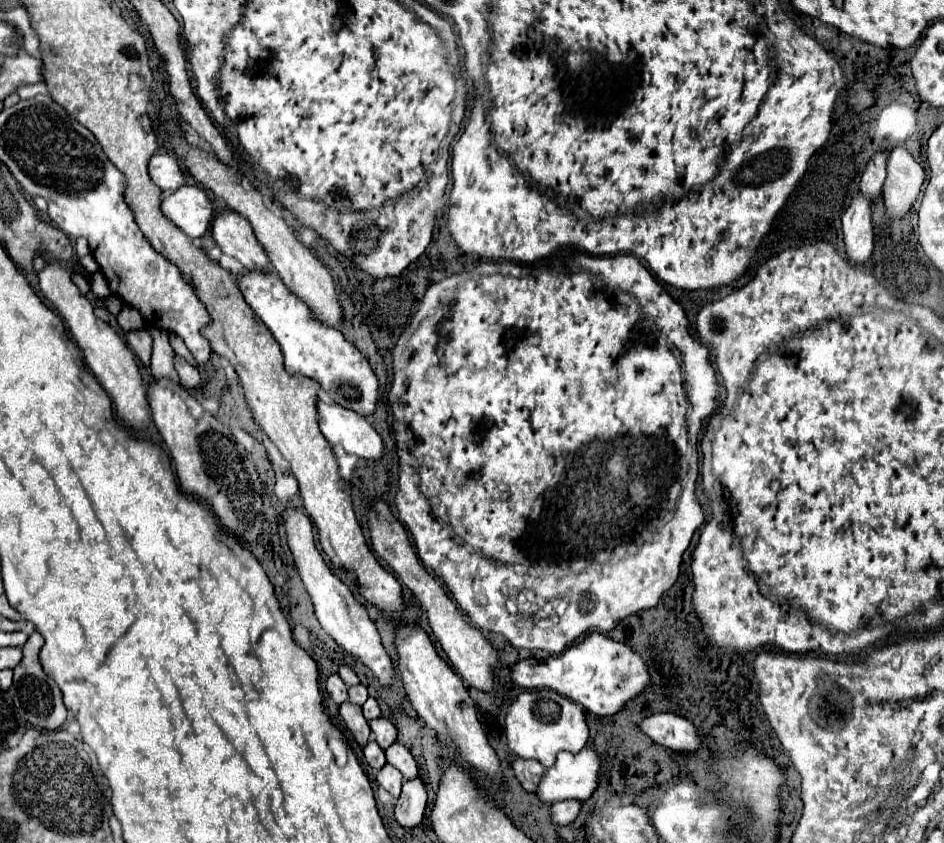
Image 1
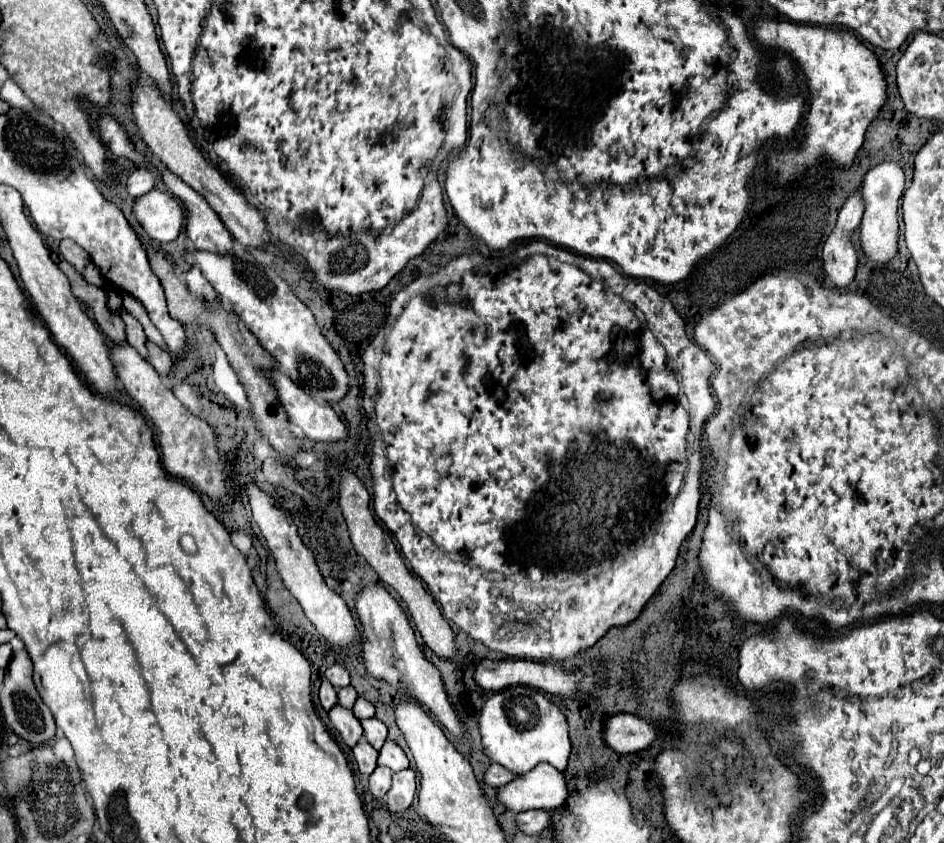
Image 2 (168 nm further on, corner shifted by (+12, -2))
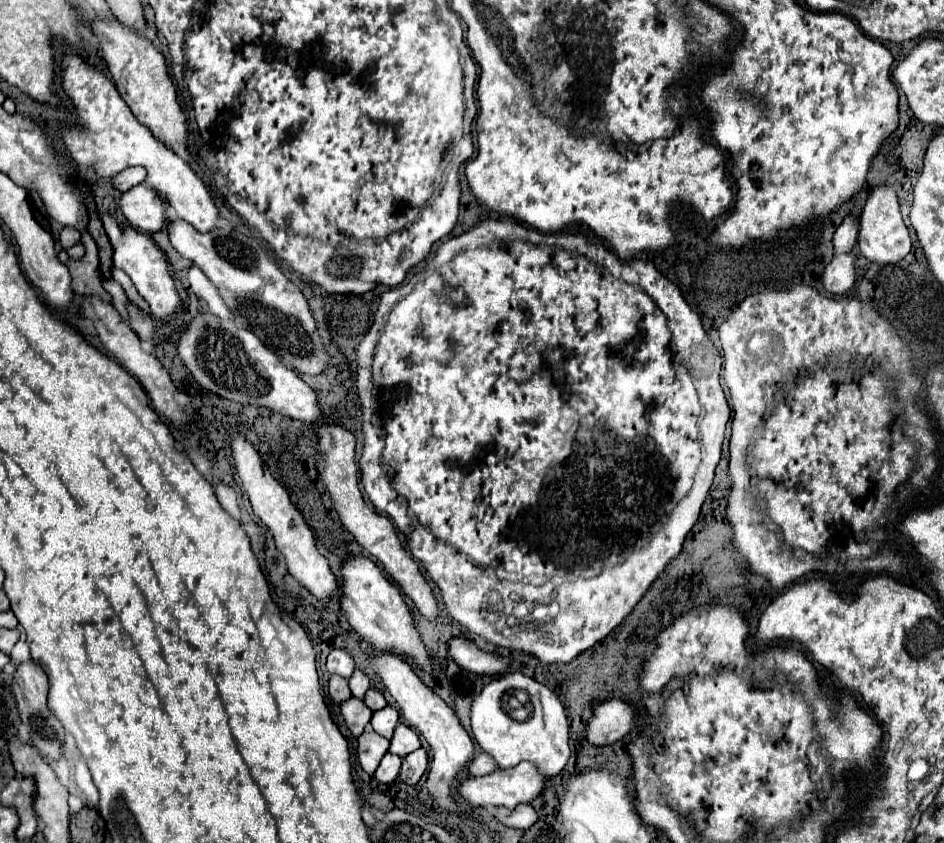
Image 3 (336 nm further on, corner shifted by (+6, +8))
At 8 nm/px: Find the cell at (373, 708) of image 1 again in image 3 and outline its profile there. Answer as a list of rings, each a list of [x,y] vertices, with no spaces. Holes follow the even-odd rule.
[[[370,688],[368,692],[366,692],[366,696],[364,696],[364,702],[366,702],[366,706],[370,708],[370,710],[382,710],[384,706],[386,706],[386,698],[382,696],[382,692],[378,692],[378,690],[374,690],[374,688]]]

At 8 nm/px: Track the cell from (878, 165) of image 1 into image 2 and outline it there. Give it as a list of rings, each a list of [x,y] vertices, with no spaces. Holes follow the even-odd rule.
[[[856,190],[844,202],[844,206],[842,206],[840,214],[838,214],[838,226],[844,232],[852,234],[858,228],[858,224],[862,220],[862,214],[864,214],[864,200],[862,200],[862,192]]]

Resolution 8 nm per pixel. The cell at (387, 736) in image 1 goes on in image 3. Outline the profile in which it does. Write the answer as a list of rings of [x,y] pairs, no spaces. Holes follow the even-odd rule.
[[[386,706],[386,708],[378,710],[378,712],[374,712],[370,724],[372,724],[374,732],[378,732],[380,736],[390,740],[392,734],[394,734],[394,728],[398,724],[398,710],[392,708],[392,706]]]

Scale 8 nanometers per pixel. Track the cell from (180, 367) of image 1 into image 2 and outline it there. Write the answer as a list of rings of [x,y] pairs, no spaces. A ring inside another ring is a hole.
[[[148,342],[148,352],[150,352],[150,364],[154,366],[154,370],[160,376],[168,376],[172,372],[172,368],[174,368],[172,356],[166,350],[162,350],[156,344],[152,344],[152,342]]]

